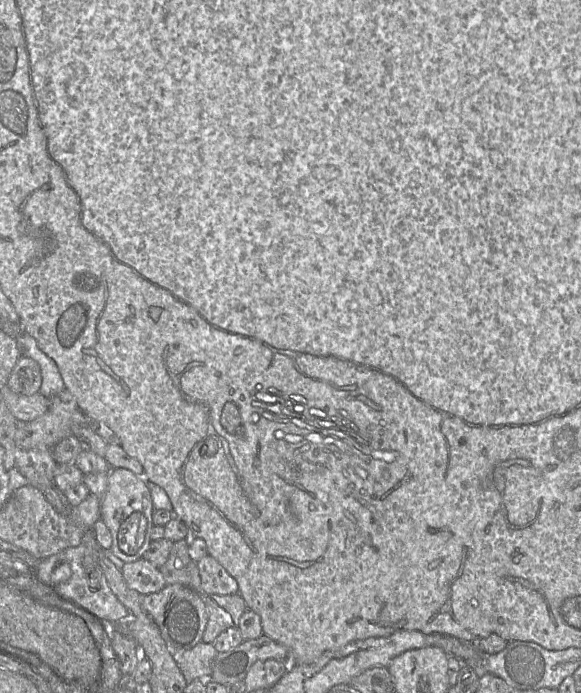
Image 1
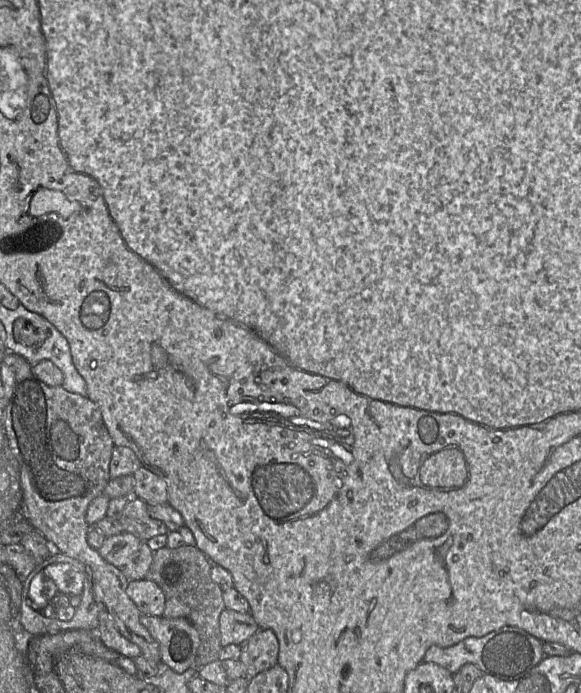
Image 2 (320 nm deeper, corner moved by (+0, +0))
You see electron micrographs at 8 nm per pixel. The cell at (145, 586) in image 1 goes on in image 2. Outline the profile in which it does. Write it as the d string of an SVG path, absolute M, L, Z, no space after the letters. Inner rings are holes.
M146 578L130 581L126 592L138 607L141 614L163 616L165 596L161 588L155 582Z

